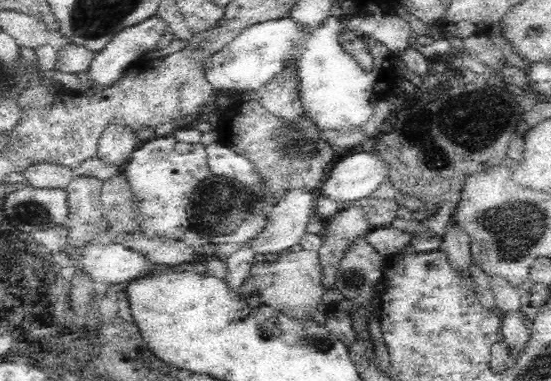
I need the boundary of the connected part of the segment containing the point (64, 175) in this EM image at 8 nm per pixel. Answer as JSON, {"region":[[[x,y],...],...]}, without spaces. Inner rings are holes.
{"region":[[[54,162],[33,163],[23,173],[30,186],[38,188],[65,189],[74,176],[71,166]]]}

